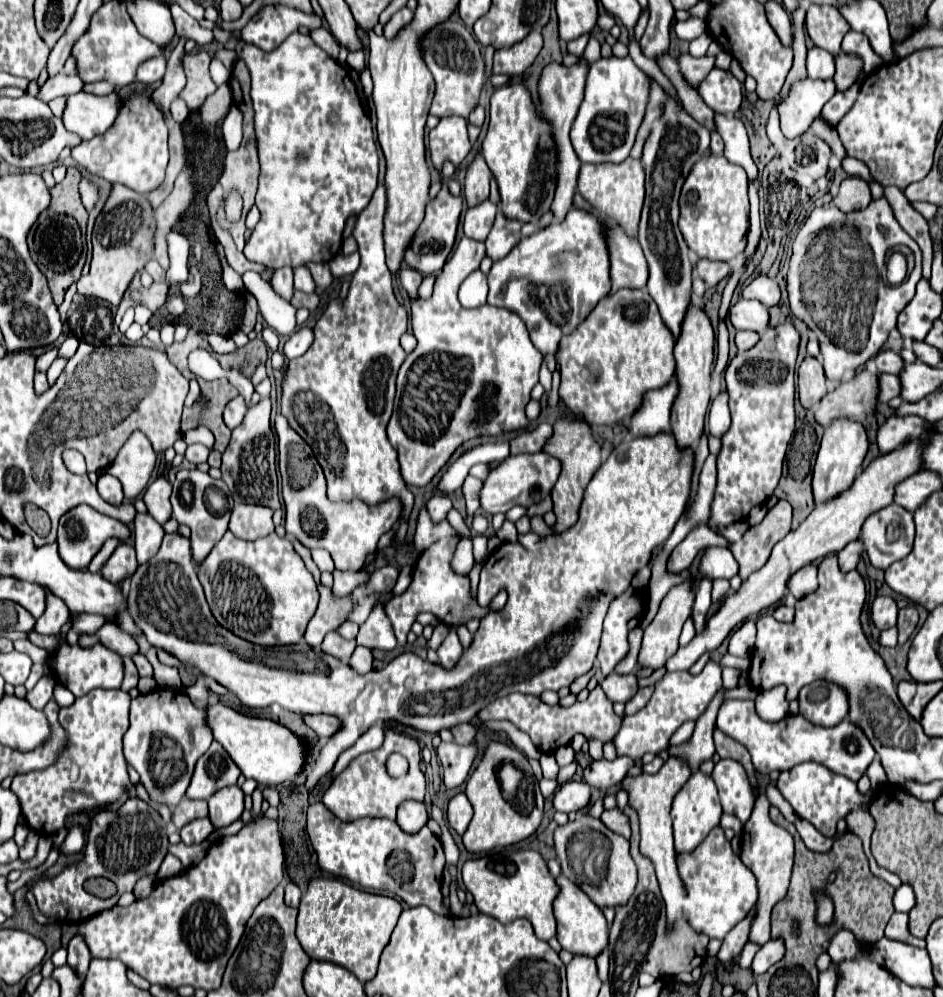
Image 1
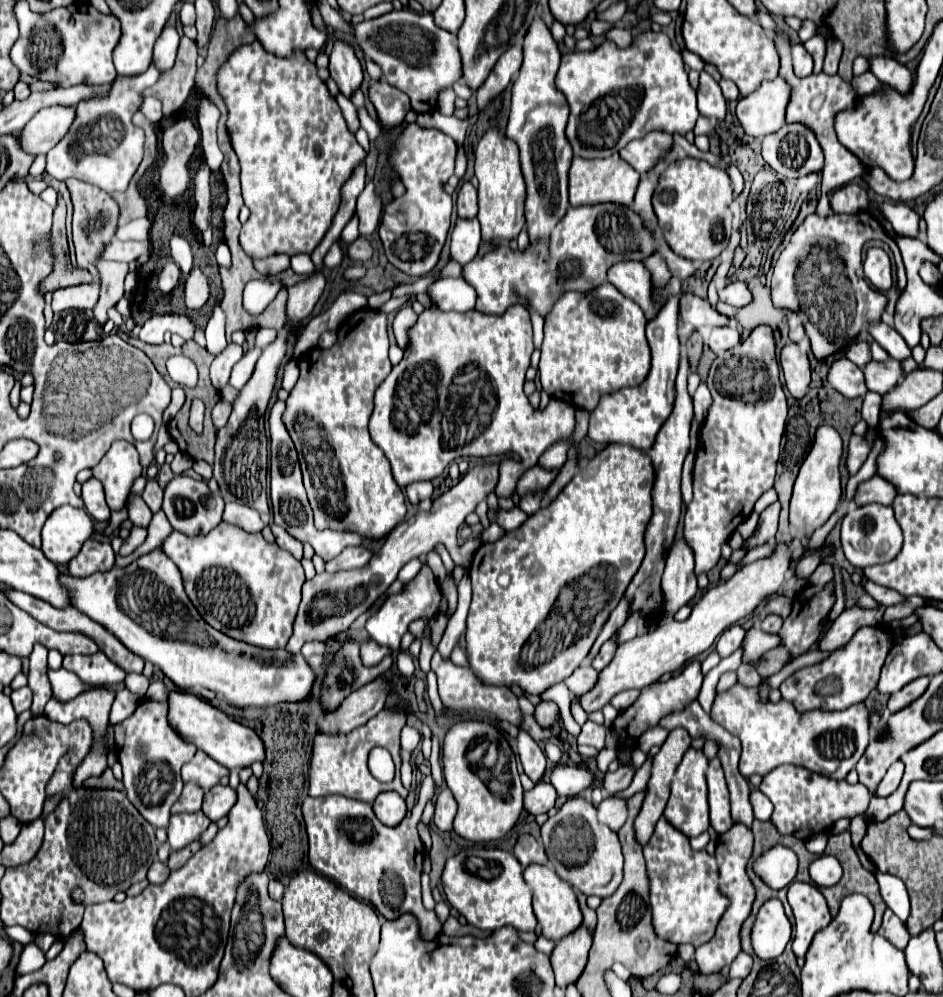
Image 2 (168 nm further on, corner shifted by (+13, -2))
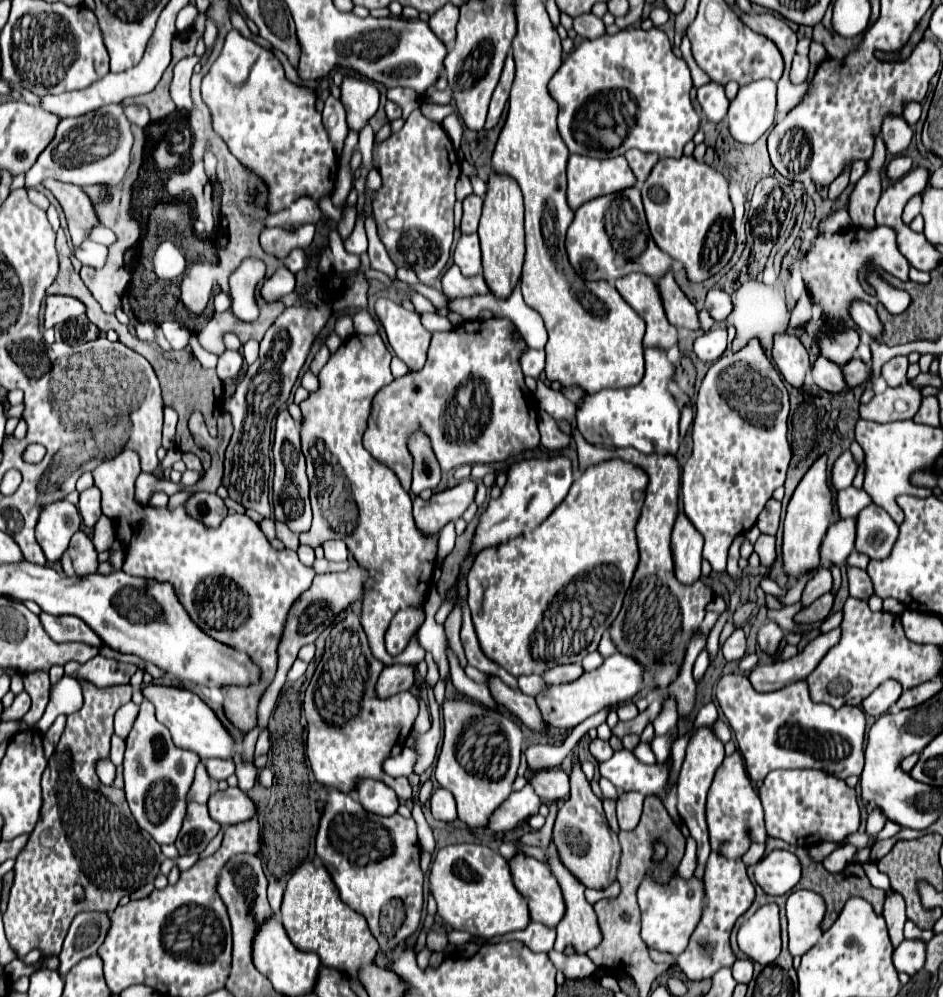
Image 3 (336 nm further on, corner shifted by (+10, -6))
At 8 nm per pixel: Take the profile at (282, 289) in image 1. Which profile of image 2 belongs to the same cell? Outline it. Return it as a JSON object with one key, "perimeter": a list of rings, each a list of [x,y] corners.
{"perimeter":[[[274,254],[268,258],[258,258],[258,260],[254,260],[254,266],[264,276],[276,276],[278,272],[282,272],[290,266],[290,256],[288,254]]]}

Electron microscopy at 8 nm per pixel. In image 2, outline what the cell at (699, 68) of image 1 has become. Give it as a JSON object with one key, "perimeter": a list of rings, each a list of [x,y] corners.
{"perimeter":[[[642,32],[634,36],[632,46],[626,48],[618,48],[614,42],[604,40],[590,52],[568,52],[562,56],[556,86],[570,106],[566,136],[572,144],[574,156],[582,158],[608,158],[620,152],[628,142],[658,130],[684,136],[694,128],[696,118],[700,116],[696,108],[696,92],[690,88],[682,56],[670,46],[670,38],[664,32]]]}

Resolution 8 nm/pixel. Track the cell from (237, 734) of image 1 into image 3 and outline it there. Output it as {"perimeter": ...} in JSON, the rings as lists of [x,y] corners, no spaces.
{"perimeter":[[[149,684],[143,688],[143,694],[149,702],[157,708],[157,718],[161,724],[165,724],[173,736],[175,746],[191,750],[205,758],[231,758],[231,752],[235,750],[235,738],[227,732],[227,728],[221,724],[217,714],[193,692],[177,686],[155,686]]]}

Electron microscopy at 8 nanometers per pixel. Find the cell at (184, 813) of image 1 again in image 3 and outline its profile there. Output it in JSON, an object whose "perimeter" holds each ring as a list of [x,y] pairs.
{"perimeter":[[[199,764],[195,770],[195,780],[191,784],[191,790],[187,794],[187,802],[199,802],[199,804],[207,804],[211,796],[211,780],[207,778],[205,766]]]}

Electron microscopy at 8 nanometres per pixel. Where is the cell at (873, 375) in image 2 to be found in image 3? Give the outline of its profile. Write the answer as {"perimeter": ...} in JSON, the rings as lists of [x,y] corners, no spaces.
{"perimeter":[[[853,358],[849,364],[845,364],[843,372],[851,388],[861,386],[861,384],[867,384],[867,386],[871,384],[871,370],[867,368],[867,364],[861,358]]]}

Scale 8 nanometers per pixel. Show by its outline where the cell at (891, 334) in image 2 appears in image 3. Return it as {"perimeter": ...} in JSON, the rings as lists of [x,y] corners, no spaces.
{"perimeter":[[[853,302],[851,304],[851,318],[855,320],[855,324],[867,332],[871,338],[881,342],[883,336],[883,324],[875,312],[873,306],[869,306],[867,302]]]}

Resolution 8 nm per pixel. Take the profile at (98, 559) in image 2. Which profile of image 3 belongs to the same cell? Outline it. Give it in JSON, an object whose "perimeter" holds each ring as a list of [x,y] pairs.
{"perimeter":[[[77,532],[71,538],[71,546],[69,546],[67,554],[63,554],[61,564],[63,564],[63,572],[67,576],[95,574],[99,568],[99,560],[97,560],[97,550],[95,550],[91,538],[83,532]]]}

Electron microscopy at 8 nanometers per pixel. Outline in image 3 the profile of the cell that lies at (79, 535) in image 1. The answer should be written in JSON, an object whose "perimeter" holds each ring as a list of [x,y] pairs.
{"perimeter":[[[67,500],[53,502],[43,508],[39,516],[39,524],[35,528],[37,542],[43,548],[43,554],[49,562],[59,562],[67,552],[71,534],[75,534],[81,526],[81,514],[77,506]]]}

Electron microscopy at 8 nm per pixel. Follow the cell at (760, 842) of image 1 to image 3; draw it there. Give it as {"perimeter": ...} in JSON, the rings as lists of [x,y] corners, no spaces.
{"perimeter":[[[711,852],[707,870],[703,876],[705,882],[705,908],[703,908],[703,918],[699,926],[695,928],[695,934],[691,936],[691,942],[683,954],[677,956],[677,964],[685,972],[689,980],[703,980],[711,978],[719,968],[723,966],[733,966],[737,960],[733,950],[731,950],[731,930],[741,914],[747,912],[747,908],[753,904],[755,898],[755,888],[751,880],[747,878],[747,866],[743,864],[741,858],[729,860],[719,852]]]}

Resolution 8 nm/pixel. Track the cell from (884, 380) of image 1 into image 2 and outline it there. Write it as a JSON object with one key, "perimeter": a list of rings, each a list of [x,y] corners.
{"perimeter":[[[846,358],[834,360],[830,364],[828,382],[834,390],[844,394],[846,398],[858,398],[858,396],[864,396],[868,392],[866,384],[864,384],[862,370],[856,364],[848,362]]]}

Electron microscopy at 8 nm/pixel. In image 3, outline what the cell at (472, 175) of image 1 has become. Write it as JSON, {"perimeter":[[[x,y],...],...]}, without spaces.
{"perimeter":[[[469,194],[463,200],[463,220],[461,220],[461,232],[463,234],[477,232],[477,224],[481,218],[481,206],[483,206],[483,198],[477,194]]]}

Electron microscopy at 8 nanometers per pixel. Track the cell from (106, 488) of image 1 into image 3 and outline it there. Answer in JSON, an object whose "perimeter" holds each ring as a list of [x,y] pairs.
{"perimeter":[[[93,486],[85,492],[81,492],[81,500],[79,500],[79,512],[81,512],[81,518],[83,522],[93,528],[95,522],[99,520],[99,516],[103,514],[101,512],[101,492]]]}

